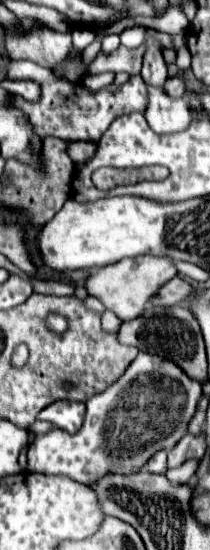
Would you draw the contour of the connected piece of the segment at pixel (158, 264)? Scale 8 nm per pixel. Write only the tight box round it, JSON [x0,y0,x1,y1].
[86,255,178,321]

